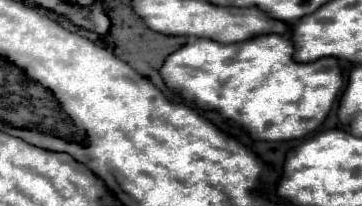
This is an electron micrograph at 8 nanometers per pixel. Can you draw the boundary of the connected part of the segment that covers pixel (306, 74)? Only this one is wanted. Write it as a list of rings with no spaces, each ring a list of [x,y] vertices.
[[[262,35],[244,43],[218,43],[210,39],[196,39],[174,51],[160,69],[166,85],[180,91],[188,101],[196,101],[202,109],[214,109],[222,117],[240,123],[254,139],[264,141],[290,141],[304,139],[314,133],[328,117],[338,93],[342,91],[344,77],[338,59],[324,57],[312,63],[294,61],[294,45],[284,35]]]

